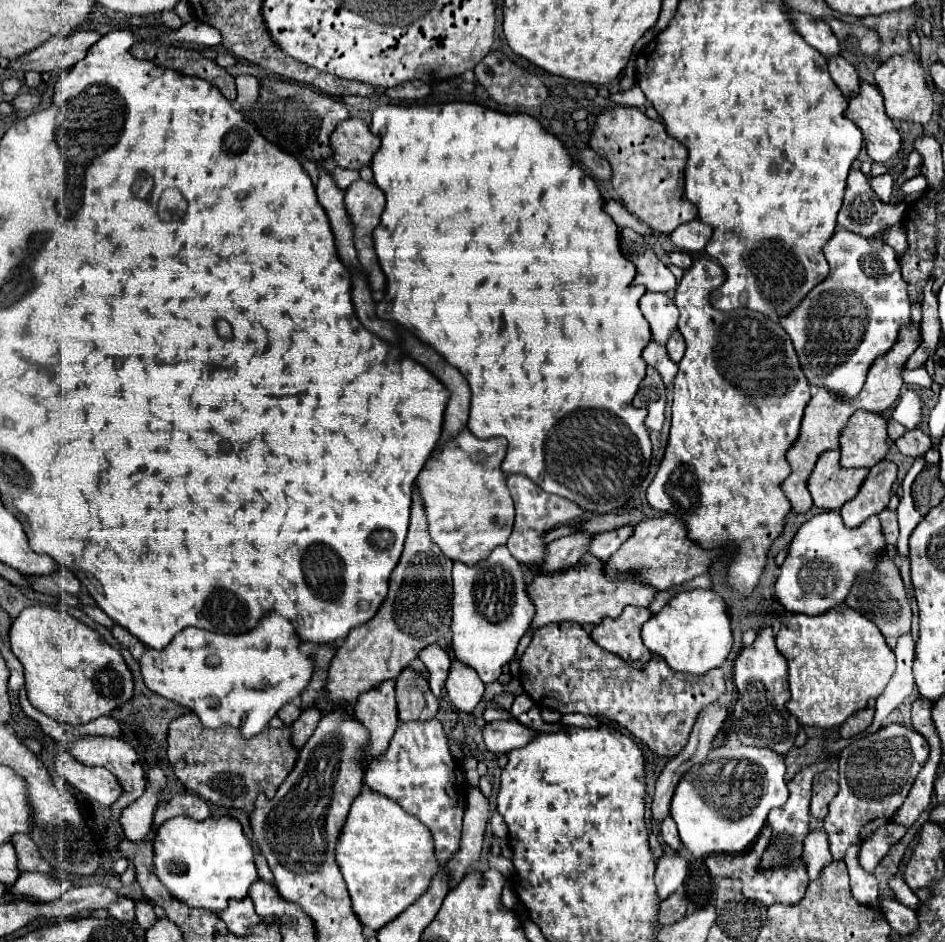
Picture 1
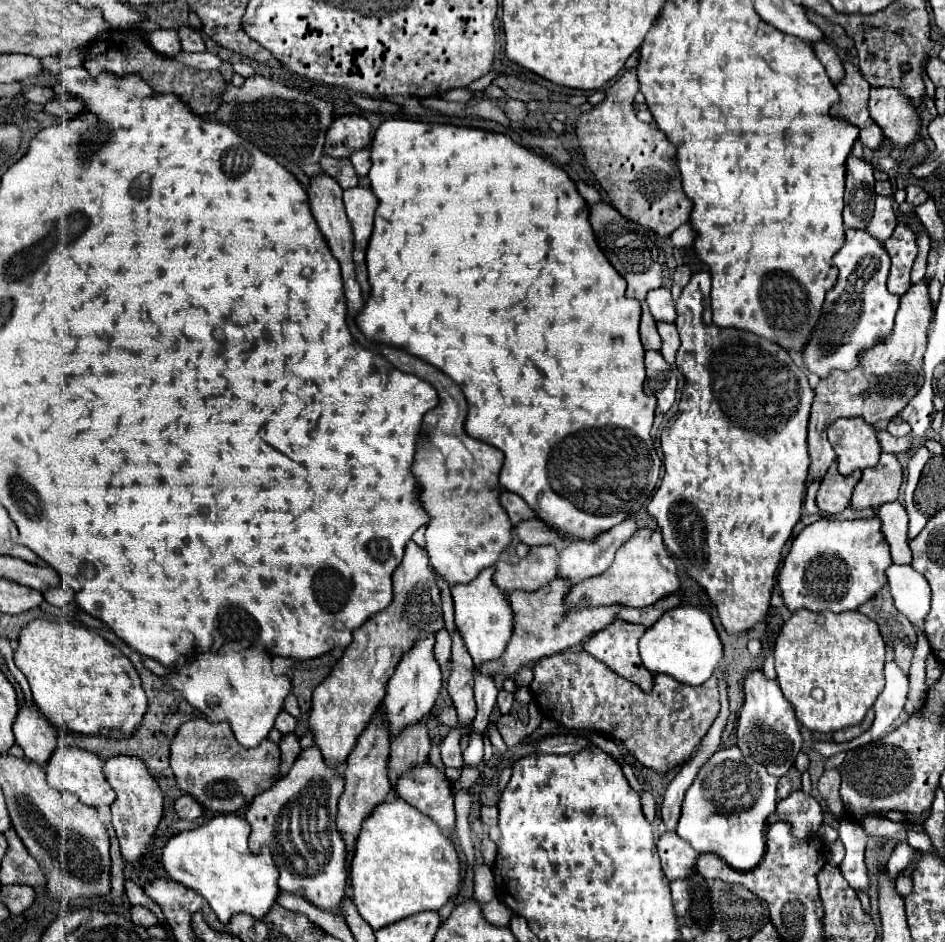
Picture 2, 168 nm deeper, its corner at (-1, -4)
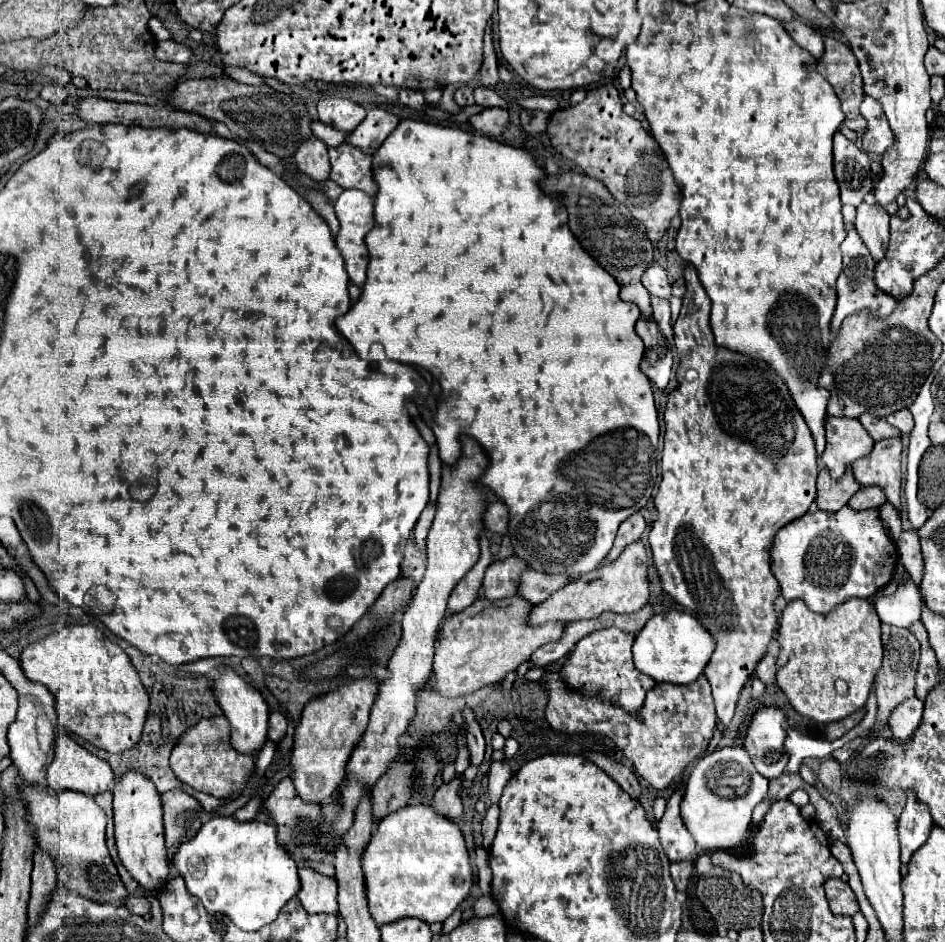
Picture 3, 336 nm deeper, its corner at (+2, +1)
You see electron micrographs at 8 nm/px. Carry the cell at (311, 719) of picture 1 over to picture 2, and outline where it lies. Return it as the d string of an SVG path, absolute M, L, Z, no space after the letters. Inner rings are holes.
M284 735L282 741L280 741L280 751L282 751L282 755L280 755L280 775L278 775L278 779L284 777L290 771L296 757L300 755L298 737L296 735Z

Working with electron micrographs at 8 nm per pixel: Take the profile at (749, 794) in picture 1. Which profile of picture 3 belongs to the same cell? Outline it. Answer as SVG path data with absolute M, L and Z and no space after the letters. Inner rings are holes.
M729 746L729 748L719 748L715 750L711 756L705 756L695 770L691 772L687 786L685 786L685 794L681 800L681 818L685 828L689 830L689 834L693 836L693 840L697 842L697 846L703 852L713 852L713 850L727 850L727 852L739 852L745 854L749 848L749 832L751 832L751 814L755 810L755 806L767 796L767 786L769 780L763 778L751 758L747 756L747 752L741 746Z

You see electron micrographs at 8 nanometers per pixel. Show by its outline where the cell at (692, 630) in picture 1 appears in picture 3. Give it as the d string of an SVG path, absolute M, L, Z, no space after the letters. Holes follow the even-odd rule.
M669 610L655 614L635 636L633 662L637 670L641 670L643 674L651 676L657 682L689 684L703 674L713 650L715 638L709 634L705 626L701 626L697 618L683 610Z

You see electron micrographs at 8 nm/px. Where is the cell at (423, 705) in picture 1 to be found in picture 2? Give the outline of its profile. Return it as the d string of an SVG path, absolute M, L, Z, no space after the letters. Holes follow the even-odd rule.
M424 721L410 725L402 735L392 739L388 759L390 783L396 783L404 773L408 773L408 769L426 763L428 753L430 753L430 737Z

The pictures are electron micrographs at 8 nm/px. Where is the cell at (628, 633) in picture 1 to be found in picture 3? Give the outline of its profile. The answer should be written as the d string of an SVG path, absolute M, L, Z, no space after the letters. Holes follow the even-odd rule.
M615 626L591 632L583 636L577 644L567 662L561 668L561 674L565 680L571 682L573 688L581 688L589 696L601 694L607 700L617 702L629 712L635 712L643 706L645 694L655 686L653 678L641 674L631 660L631 646L633 646L635 634L627 634Z

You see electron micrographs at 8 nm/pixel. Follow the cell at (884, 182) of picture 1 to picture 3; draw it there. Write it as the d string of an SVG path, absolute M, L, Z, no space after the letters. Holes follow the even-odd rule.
M863 202L857 208L855 228L863 242L867 244L873 258L879 262L887 252L889 242L889 214L883 206L873 202Z

